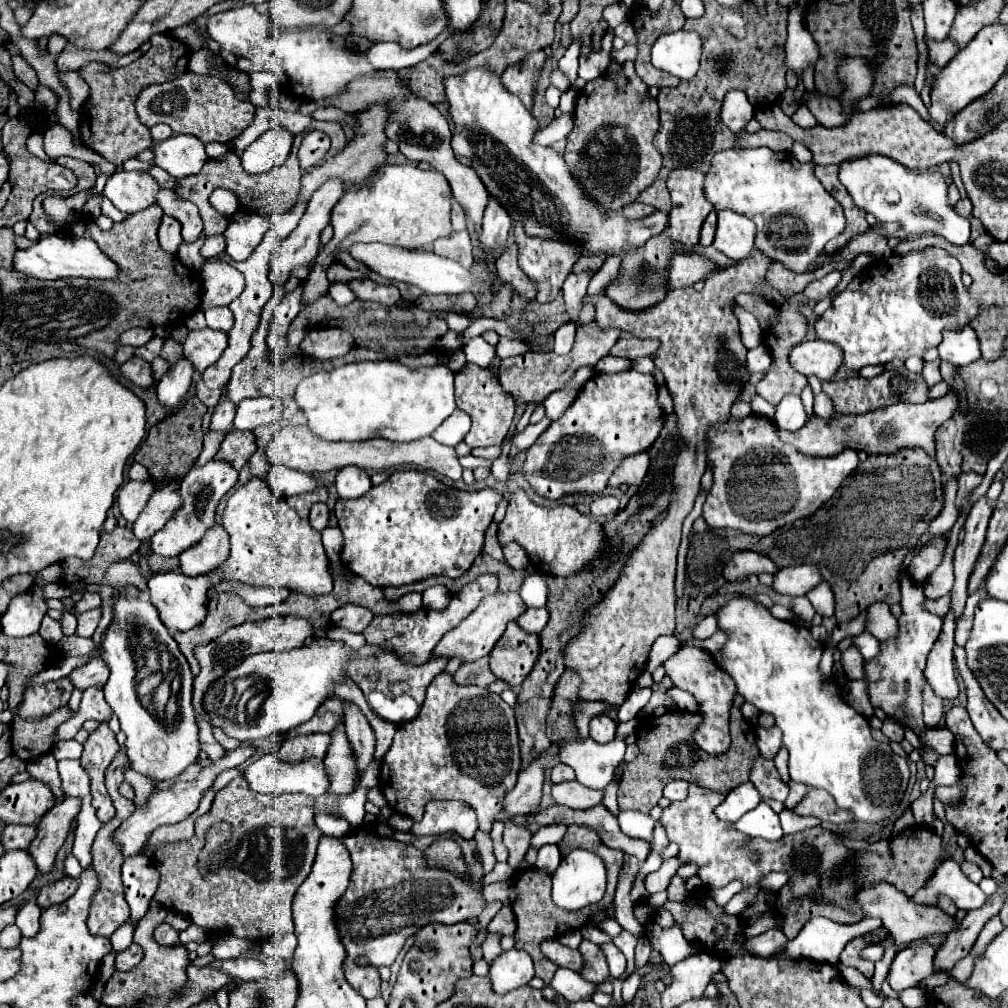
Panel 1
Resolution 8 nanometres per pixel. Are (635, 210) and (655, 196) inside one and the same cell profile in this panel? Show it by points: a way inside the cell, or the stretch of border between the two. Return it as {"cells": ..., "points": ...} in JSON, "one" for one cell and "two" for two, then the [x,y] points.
{"cells":"two","points":[[638,201],[653,206],[656,210]]}

